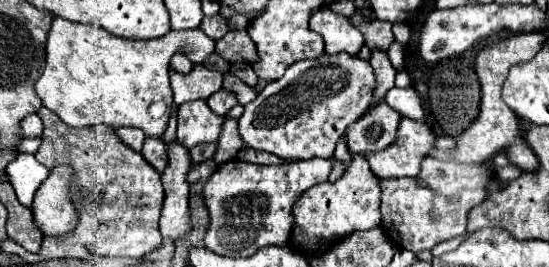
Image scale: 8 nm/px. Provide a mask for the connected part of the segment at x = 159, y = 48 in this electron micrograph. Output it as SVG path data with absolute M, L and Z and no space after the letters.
M62 18L52 20L52 28L46 40L46 68L36 82L36 92L44 106L60 116L60 120L72 128L106 124L110 128L134 126L144 130L146 136L162 136L168 128L168 116L172 108L172 90L168 80L168 64L172 54L184 52L194 62L204 62L216 48L216 42L202 30L170 30L162 38L154 40L128 40L108 34L98 24L74 24Z

